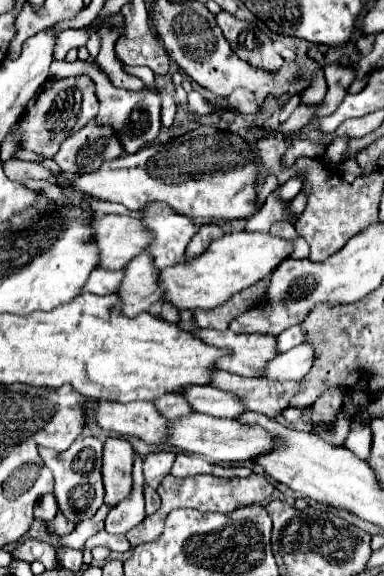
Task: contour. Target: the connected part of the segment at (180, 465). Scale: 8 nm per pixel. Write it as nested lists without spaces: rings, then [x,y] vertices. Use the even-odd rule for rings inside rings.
[[[178,454],[176,462],[172,466],[172,476],[176,478],[184,478],[184,476],[194,476],[194,474],[214,474],[214,476],[248,476],[252,470],[246,466],[232,466],[232,468],[224,468],[218,464],[210,464],[206,460],[200,458],[188,458],[186,454]]]

